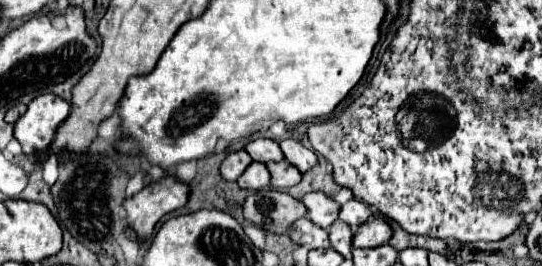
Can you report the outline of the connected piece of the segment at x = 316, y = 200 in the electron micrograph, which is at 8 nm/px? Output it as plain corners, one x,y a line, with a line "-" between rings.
307,193
301,201
303,201
305,207
309,209
307,217
309,217
315,225
319,225
319,227
323,227
323,229
329,229
331,223
335,223
337,217
339,217
341,205
339,205
337,201
333,201
333,199
331,199
329,195
325,195
325,193

